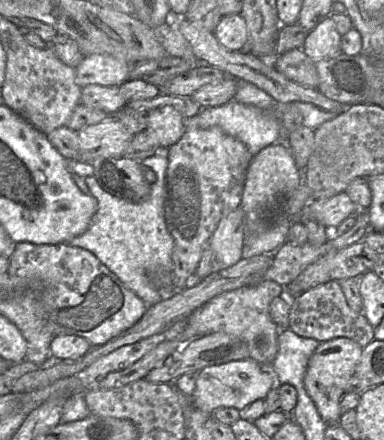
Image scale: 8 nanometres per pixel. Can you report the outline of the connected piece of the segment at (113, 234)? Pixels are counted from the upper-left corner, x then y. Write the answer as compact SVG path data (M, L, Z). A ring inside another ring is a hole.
M158 152L140 162L142 165L149 167L156 174L156 181L151 184L150 194L141 202L133 203L126 201L120 197L114 196L102 189L94 176L89 176L88 183L91 186L91 193L85 183L83 177L72 173L73 180L80 191L84 194L91 194L97 200L97 210L92 217L89 227L81 235L70 240L69 244L75 247L86 249L93 253L99 261L104 264L112 273L129 290L133 291L148 307L154 305L169 294L170 290L159 290L153 283L153 278L157 278L162 271L173 270L172 251L174 241L167 230L163 218L164 204L164 182L167 170L168 160L163 152Z

